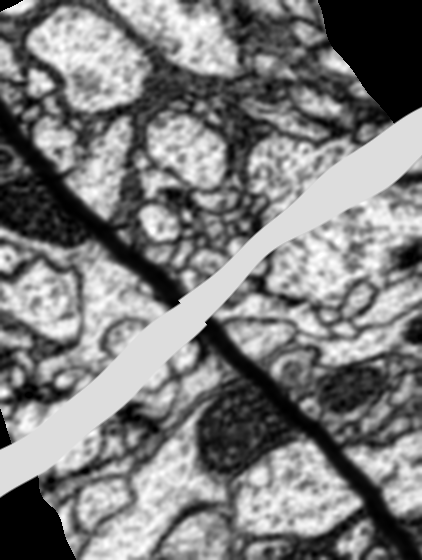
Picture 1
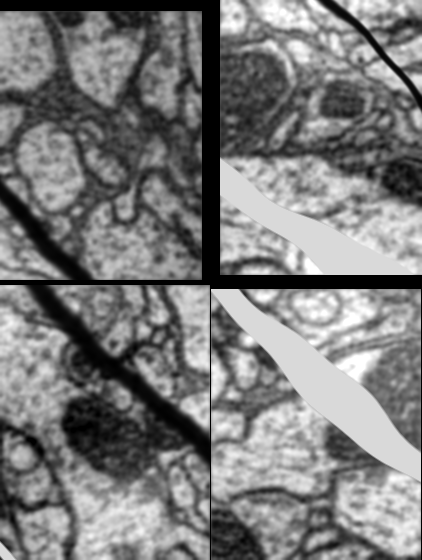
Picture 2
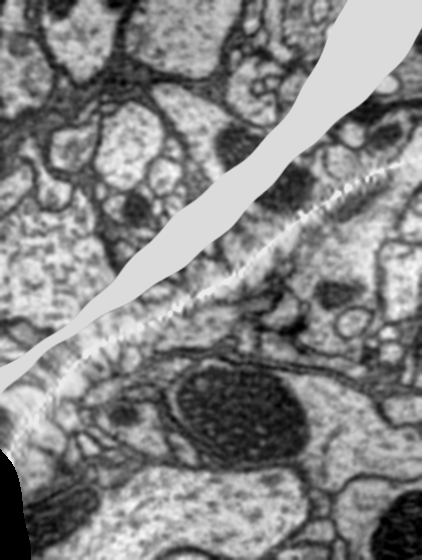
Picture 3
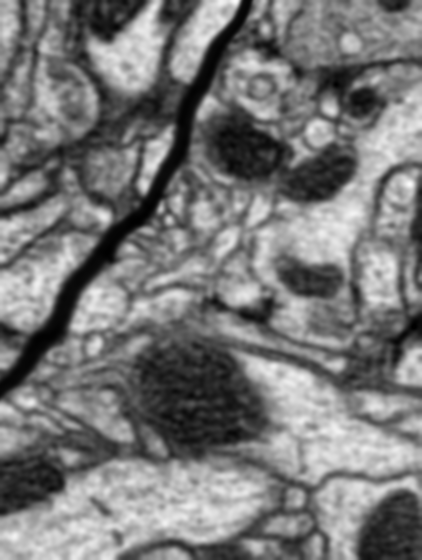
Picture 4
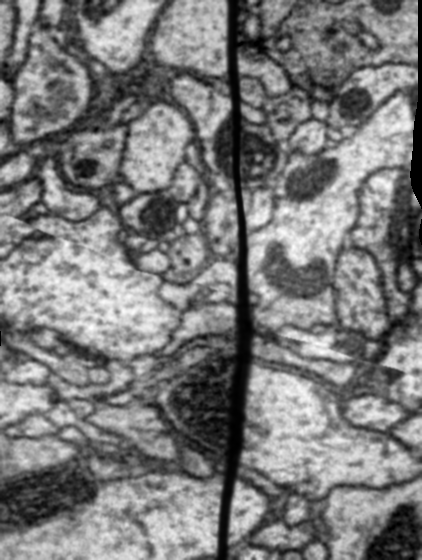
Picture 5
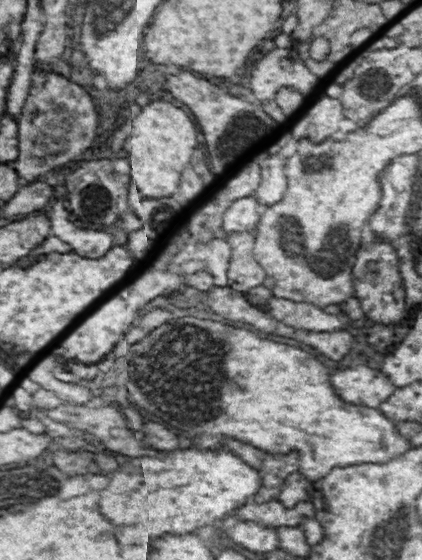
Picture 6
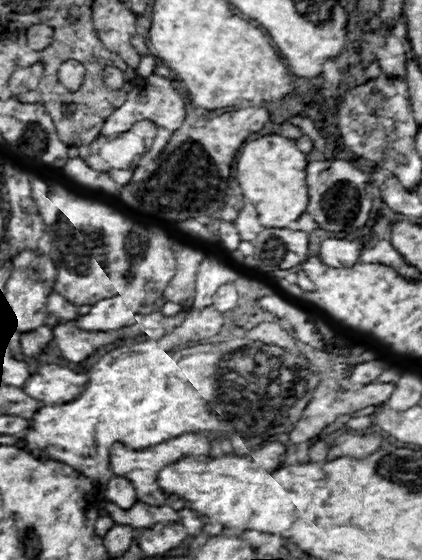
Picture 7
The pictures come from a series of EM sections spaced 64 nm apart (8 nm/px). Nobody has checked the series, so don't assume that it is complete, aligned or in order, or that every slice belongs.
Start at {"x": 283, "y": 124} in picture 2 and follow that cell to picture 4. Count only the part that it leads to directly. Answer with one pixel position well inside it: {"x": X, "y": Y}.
{"x": 154, "y": 444}

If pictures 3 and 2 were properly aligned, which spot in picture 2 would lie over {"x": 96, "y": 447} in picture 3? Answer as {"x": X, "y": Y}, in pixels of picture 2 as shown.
{"x": 378, "y": 128}

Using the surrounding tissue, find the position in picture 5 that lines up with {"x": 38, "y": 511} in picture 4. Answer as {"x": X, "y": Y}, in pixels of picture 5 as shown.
{"x": 69, "y": 521}

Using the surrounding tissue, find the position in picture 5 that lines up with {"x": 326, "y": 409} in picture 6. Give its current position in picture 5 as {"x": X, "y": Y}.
{"x": 328, "y": 435}

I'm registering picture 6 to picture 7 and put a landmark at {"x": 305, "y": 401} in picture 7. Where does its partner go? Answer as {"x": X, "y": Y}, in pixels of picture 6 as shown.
{"x": 124, "y": 413}

